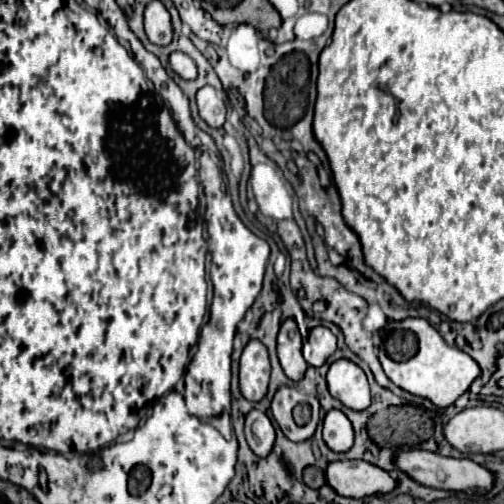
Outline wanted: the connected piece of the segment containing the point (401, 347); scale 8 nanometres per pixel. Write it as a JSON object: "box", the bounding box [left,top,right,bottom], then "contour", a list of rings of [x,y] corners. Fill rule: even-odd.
{"box":[378,317,481,409],"contour":[[[423,317],[413,319],[413,341],[405,341],[403,331],[399,333],[399,339],[391,339],[391,335],[385,333],[383,345],[385,349],[379,348],[378,358],[387,377],[407,393],[425,397],[443,409],[453,405],[457,397],[461,397],[481,375],[481,367],[465,351],[449,347],[437,329],[431,327]]]}

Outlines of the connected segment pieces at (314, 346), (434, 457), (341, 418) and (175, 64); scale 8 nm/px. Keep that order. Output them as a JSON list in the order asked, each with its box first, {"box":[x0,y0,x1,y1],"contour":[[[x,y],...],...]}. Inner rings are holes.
[{"box":[302,325,337,368],"contour":[[[323,325],[309,331],[307,343],[303,346],[302,353],[307,364],[315,368],[321,367],[337,349],[337,337]]]},{"box":[393,449,493,495],"contour":[[[409,449],[409,451],[399,451],[393,457],[397,469],[407,473],[411,479],[415,479],[419,485],[425,487],[435,487],[435,489],[445,489],[445,491],[463,491],[469,495],[485,495],[493,487],[493,473],[489,473],[485,467],[477,465],[471,459],[453,459],[453,457],[443,457],[439,453],[423,451],[423,449]]]},{"box":[323,409,353,451],"contour":[[[339,409],[327,411],[323,419],[323,441],[331,451],[349,451],[353,445],[351,421]]]},{"box":[169,51,197,79],"contour":[[[175,51],[173,55],[169,55],[169,65],[171,69],[181,77],[181,79],[195,79],[197,77],[197,65],[195,61],[185,55],[185,53],[179,53]]]}]

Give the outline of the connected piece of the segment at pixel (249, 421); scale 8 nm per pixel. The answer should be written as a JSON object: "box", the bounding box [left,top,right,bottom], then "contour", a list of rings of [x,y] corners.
{"box":[245,409,275,457],"contour":[[[259,409],[249,411],[249,415],[245,419],[245,437],[255,455],[259,455],[259,457],[269,455],[273,441],[275,441],[275,429],[263,411],[259,411]]]}

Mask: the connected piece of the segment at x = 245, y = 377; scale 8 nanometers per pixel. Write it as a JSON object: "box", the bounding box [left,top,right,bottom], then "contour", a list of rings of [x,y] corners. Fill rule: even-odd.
{"box":[239,339,271,403],"contour":[[[251,339],[243,349],[241,369],[239,369],[239,387],[247,401],[257,403],[265,397],[269,373],[271,373],[271,363],[267,347],[261,341]]]}

